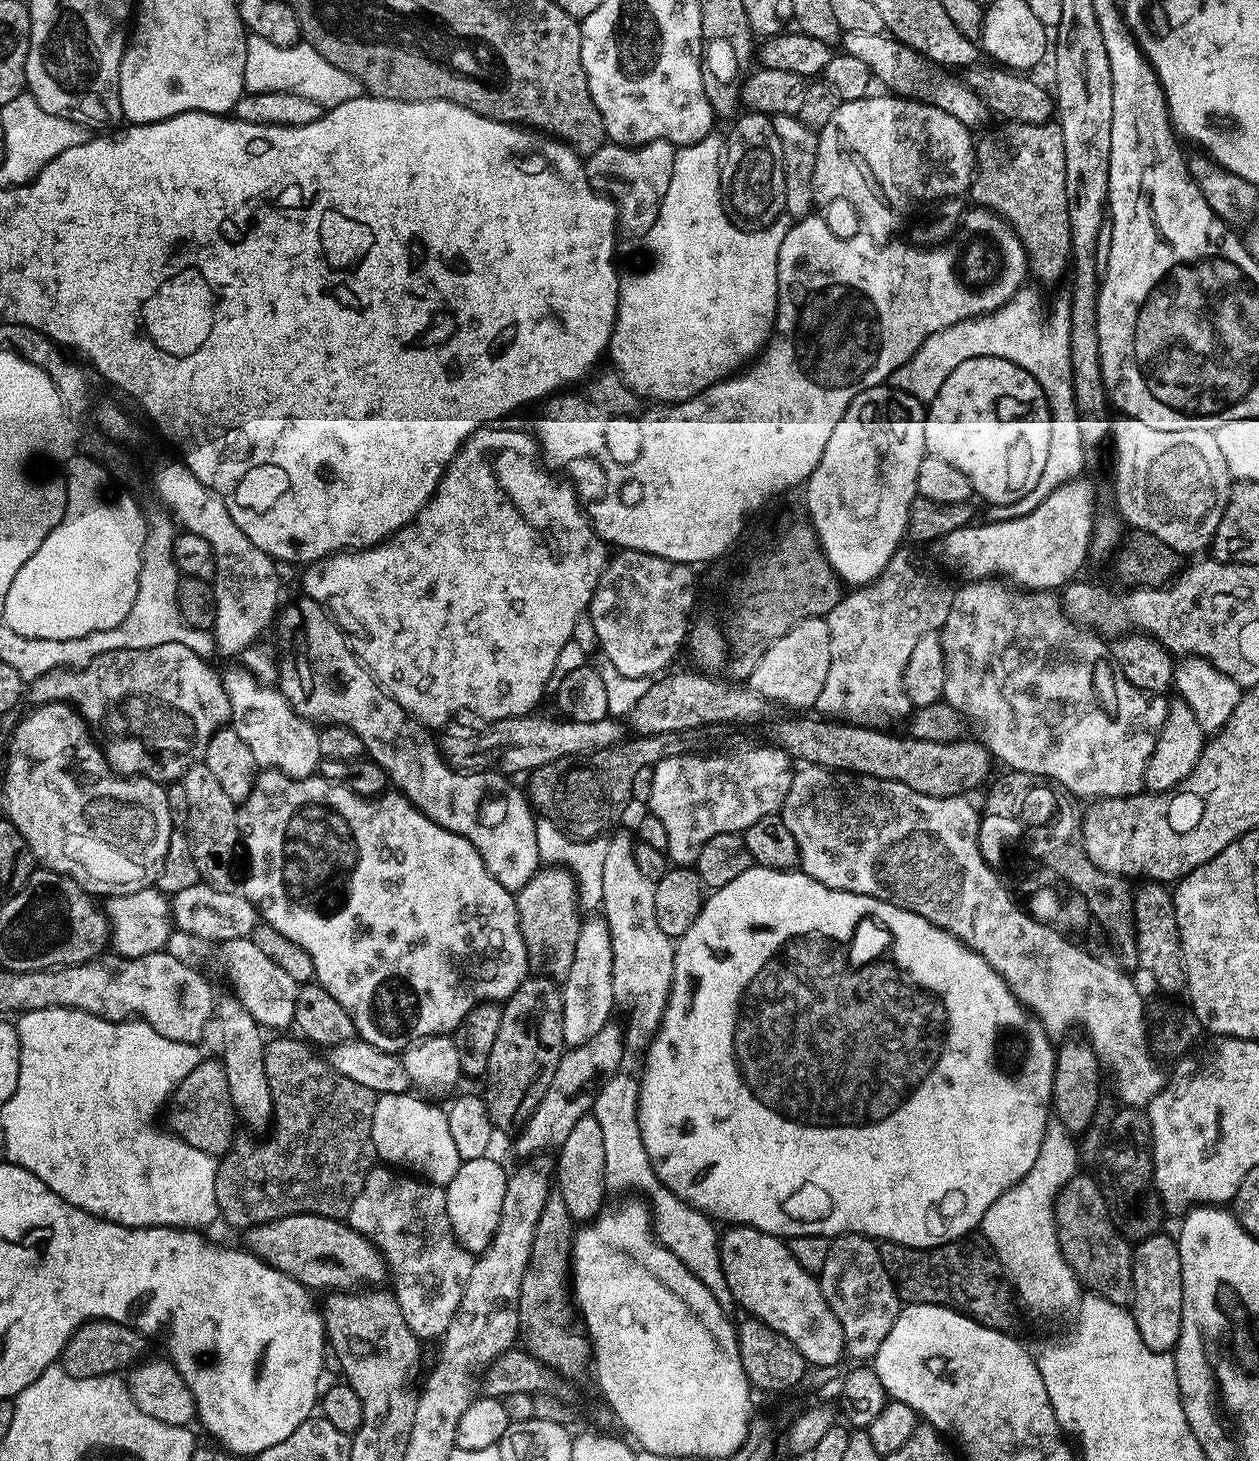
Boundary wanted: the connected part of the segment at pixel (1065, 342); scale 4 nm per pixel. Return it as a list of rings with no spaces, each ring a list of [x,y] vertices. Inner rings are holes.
[[[1021,290],[998,310],[984,316],[972,316],[969,320],[959,320],[946,326],[926,338],[913,356],[890,377],[891,387],[909,392],[921,402],[931,402],[942,390],[942,382],[970,358],[1002,358],[1030,374],[1034,382],[1043,390],[1052,411],[1050,422],[1050,454],[1048,461],[1068,460],[1063,475],[1075,477],[1086,468],[1086,451],[1083,446],[1081,431],[1078,428],[1079,410],[1076,408],[1074,386],[1072,385],[1071,366],[1071,310],[1067,303],[1060,304],[1053,310],[1052,316],[1044,320],[1040,309],[1040,300],[1029,290]],[[1076,460],[1076,464],[1072,464]]]

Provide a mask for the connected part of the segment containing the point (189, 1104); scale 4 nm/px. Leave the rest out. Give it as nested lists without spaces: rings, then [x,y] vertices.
[[[202,1059],[182,1078],[175,1092],[170,1097],[170,1109],[168,1120],[171,1131],[184,1137],[187,1144],[194,1146],[217,1158],[227,1156],[232,1148],[238,1133],[238,1117],[232,1108],[230,1098],[230,1086],[226,1086],[226,1066],[223,1059]]]

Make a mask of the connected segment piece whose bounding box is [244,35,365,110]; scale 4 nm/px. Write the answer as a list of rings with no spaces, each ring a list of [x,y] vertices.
[[[249,35],[246,42],[244,90],[248,94],[285,92],[289,98],[310,98],[310,102],[318,102],[324,110],[342,106],[342,102],[350,102],[365,95],[358,78],[338,70],[334,62],[326,62],[326,58],[322,58],[322,54],[318,54],[312,44],[297,42],[290,46],[274,46],[274,42],[266,42],[266,38],[253,35]]]

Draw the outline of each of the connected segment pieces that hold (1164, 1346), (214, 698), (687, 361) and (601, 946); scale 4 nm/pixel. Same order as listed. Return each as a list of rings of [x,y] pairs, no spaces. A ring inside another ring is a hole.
[[[1157,1234],[1141,1240],[1132,1253],[1132,1303],[1130,1311],[1136,1319],[1142,1342],[1155,1352],[1172,1352],[1180,1337],[1182,1326],[1182,1262],[1177,1241],[1165,1234]]]
[[[160,645],[154,646],[153,649],[118,649],[95,656],[88,665],[79,670],[57,670],[37,676],[35,680],[31,681],[30,696],[33,696],[36,702],[67,702],[73,705],[76,711],[84,717],[84,722],[88,725],[89,729],[96,731],[97,728],[104,735],[104,740],[102,739],[102,751],[105,760],[108,761],[109,768],[113,772],[124,778],[155,780],[157,784],[167,786],[179,781],[198,763],[204,753],[207,752],[208,744],[213,736],[221,731],[222,726],[227,725],[231,721],[231,698],[228,697],[228,692],[224,688],[224,680],[221,673],[216,673],[210,665],[212,664],[207,659],[199,657],[198,654],[194,654],[194,651],[188,650],[182,645]]]
[[[713,134],[702,138],[700,142],[693,144],[685,144],[676,148],[676,157],[674,158],[674,174],[670,174],[670,187],[666,190],[666,198],[662,198],[662,206],[658,210],[658,218],[647,230],[639,237],[640,245],[636,248],[636,253],[628,260],[628,265],[623,265],[622,271],[619,273],[620,291],[617,294],[616,302],[616,325],[612,328],[612,340],[608,343],[607,355],[612,356],[615,371],[618,373],[624,385],[627,386],[636,395],[644,397],[649,402],[679,402],[681,400],[688,400],[692,396],[696,396],[699,392],[704,392],[711,386],[717,384],[720,380],[725,379],[729,374],[735,373],[739,364],[744,364],[748,359],[751,361],[765,347],[766,341],[772,334],[772,323],[776,321],[776,303],[778,302],[778,250],[782,250],[782,238],[786,238],[788,229],[790,227],[790,220],[787,215],[782,214],[775,220],[769,228],[759,228],[757,232],[747,232],[744,228],[734,226],[730,222],[730,218],[726,218],[724,207],[722,206],[722,198],[720,197],[720,158],[722,155],[722,140],[719,135]]]
[[[604,918],[585,919],[580,925],[572,966],[564,977],[561,987],[563,1038],[567,1047],[575,1048],[586,1043],[606,1023],[609,1023],[612,1008],[616,1006],[611,972],[611,931],[608,929],[608,923]]]

